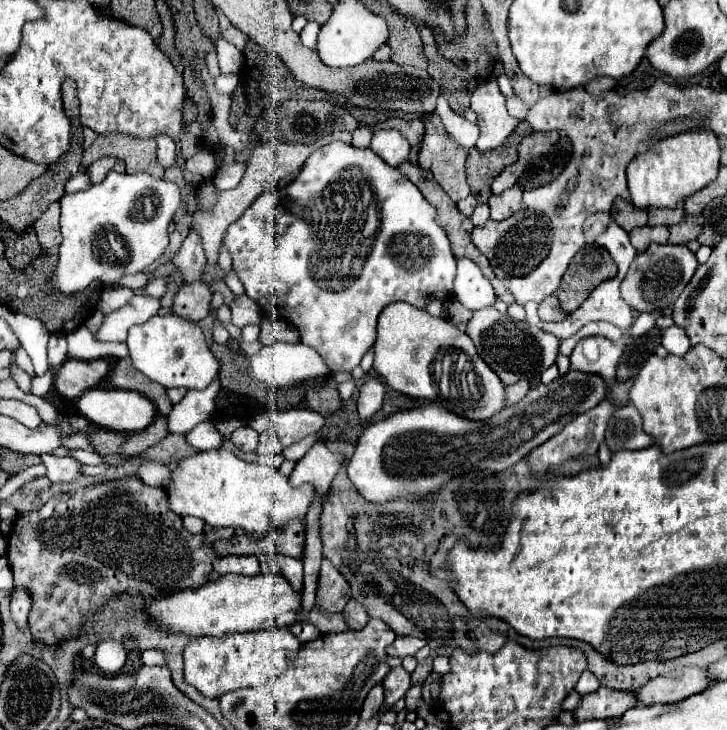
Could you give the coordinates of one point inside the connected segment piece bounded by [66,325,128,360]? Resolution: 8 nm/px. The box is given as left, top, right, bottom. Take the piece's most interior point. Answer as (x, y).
(80, 345)

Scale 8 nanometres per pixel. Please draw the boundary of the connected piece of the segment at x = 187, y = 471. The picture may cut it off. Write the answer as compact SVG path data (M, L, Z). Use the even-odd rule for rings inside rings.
M224 447L198 451L178 459L170 469L170 481L164 489L168 505L178 515L200 517L216 529L242 527L246 533L256 533L260 537L268 535L274 521L288 523L290 519L304 519L316 495L312 485L306 483L292 487L288 477L284 477L278 469L242 461Z

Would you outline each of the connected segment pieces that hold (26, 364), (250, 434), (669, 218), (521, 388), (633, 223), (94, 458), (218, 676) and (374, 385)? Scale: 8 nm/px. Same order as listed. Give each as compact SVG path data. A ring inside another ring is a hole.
M18 349L18 351L16 351L16 363L18 363L18 367L20 367L20 369L24 369L30 377L34 377L32 361L30 361L30 357L26 355L26 351L24 351L24 349Z
M240 427L232 433L232 443L244 453L252 453L258 445L258 433L252 427Z
M678 203L674 209L656 209L650 207L648 209L648 225L672 225L672 223L680 223L684 217L684 209L682 203Z
M522 379L520 383L510 385L506 391L508 391L508 405L514 405L514 403L518 403L520 399L524 399L524 395L530 391L530 383L526 383L526 381Z
M616 197L612 211L610 211L612 219L624 229L624 231L632 231L634 227L642 227L646 225L646 211L634 207L632 201Z
M84 449L68 451L68 455L70 455L70 457L74 457L76 461L82 461L82 463L94 463L94 465L102 463L102 459L100 459L96 453L92 453L92 451L84 451Z
M286 627L226 637L198 637L184 647L184 679L204 697L220 697L234 689L264 685L272 675L284 673L288 657L296 655L298 649L300 641Z
M368 379L358 395L358 413L360 419L370 419L384 401L384 385L378 379Z

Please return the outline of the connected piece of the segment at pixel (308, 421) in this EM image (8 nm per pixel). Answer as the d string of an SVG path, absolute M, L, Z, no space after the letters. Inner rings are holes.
M288 409L272 413L272 427L280 437L282 445L288 447L308 435L314 435L322 429L324 417L312 409Z

